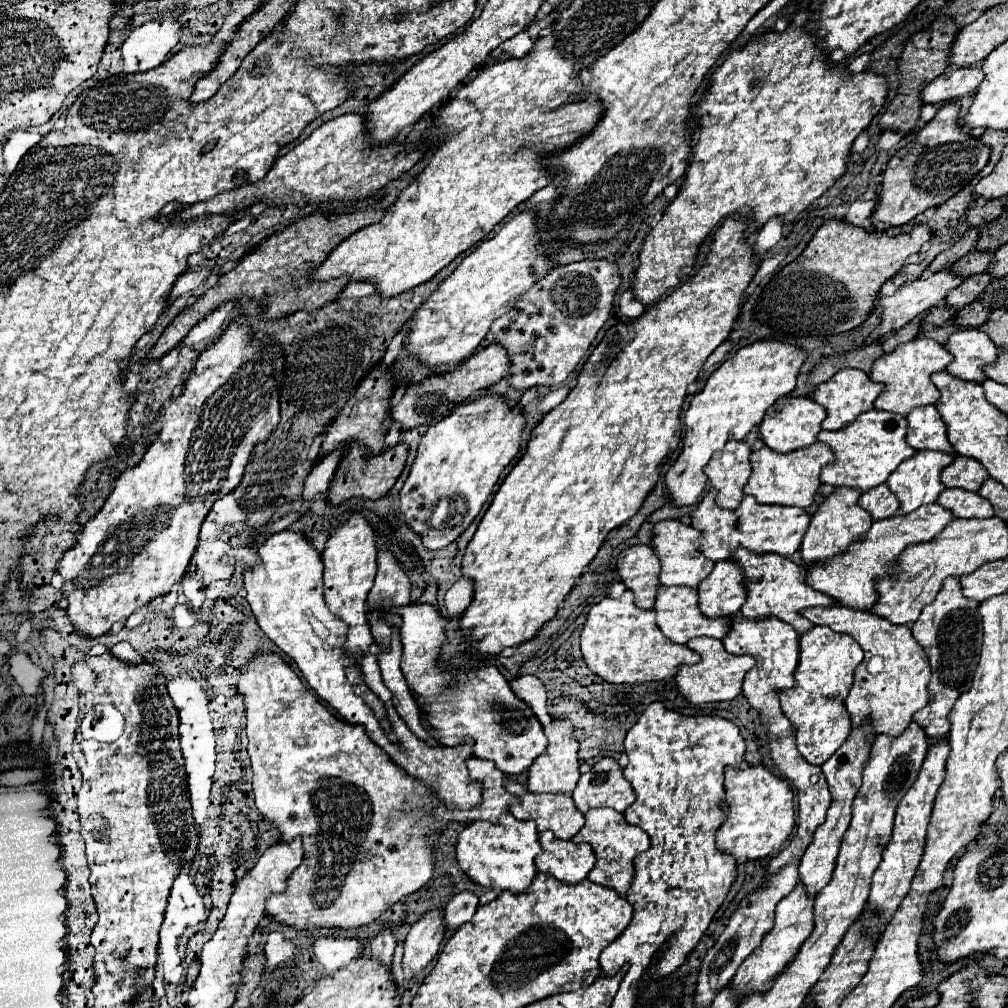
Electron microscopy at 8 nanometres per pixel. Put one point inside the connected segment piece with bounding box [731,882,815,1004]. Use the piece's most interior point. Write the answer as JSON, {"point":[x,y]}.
{"point":[794,918]}

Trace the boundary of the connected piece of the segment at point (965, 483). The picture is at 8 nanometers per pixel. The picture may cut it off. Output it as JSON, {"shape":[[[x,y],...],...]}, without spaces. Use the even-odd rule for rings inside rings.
{"shape":[[[957,456],[955,462],[943,470],[941,480],[947,488],[963,488],[969,492],[977,492],[987,476],[987,470],[977,460]]]}

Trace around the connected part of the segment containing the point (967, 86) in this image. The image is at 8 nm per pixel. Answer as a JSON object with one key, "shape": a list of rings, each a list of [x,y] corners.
{"shape":[[[963,66],[963,68],[951,68],[945,74],[937,76],[923,92],[925,104],[939,104],[947,100],[957,100],[961,96],[967,96],[977,90],[977,86],[983,82],[983,70],[979,66]]]}

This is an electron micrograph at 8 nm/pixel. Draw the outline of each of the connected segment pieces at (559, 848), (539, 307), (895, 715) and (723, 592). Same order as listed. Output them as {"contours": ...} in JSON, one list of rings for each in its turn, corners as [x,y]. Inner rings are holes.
{"contours":[[[[549,830],[539,834],[539,842],[543,852],[535,858],[537,870],[557,876],[561,882],[577,884],[585,880],[595,864],[595,854],[585,842],[565,842],[555,838]]],[[[581,260],[567,266],[557,266],[549,276],[539,280],[523,300],[519,300],[507,316],[501,316],[491,326],[491,332],[487,336],[489,342],[497,342],[507,348],[511,356],[511,376],[507,382],[517,390],[527,390],[533,386],[559,386],[567,380],[567,376],[575,370],[579,360],[589,350],[591,342],[595,340],[601,326],[611,316],[613,308],[613,296],[621,284],[621,274],[617,264],[607,260]]],[[[841,604],[807,608],[801,610],[801,616],[805,616],[815,626],[825,624],[835,632],[851,634],[865,652],[865,658],[855,672],[855,684],[849,696],[845,698],[845,708],[851,718],[851,728],[857,728],[861,724],[871,724],[875,736],[879,734],[899,736],[899,732],[903,732],[911,724],[911,716],[919,708],[923,708],[929,700],[927,692],[927,682],[931,676],[929,660],[921,644],[913,638],[911,630],[907,626],[889,624],[885,618],[877,618],[875,614],[859,612],[855,608],[845,608]],[[873,656],[883,658],[883,670],[879,674],[871,674],[867,670],[867,662]]],[[[715,562],[713,572],[697,586],[699,610],[707,618],[735,616],[745,602],[745,586],[741,568],[731,562]]]]}

